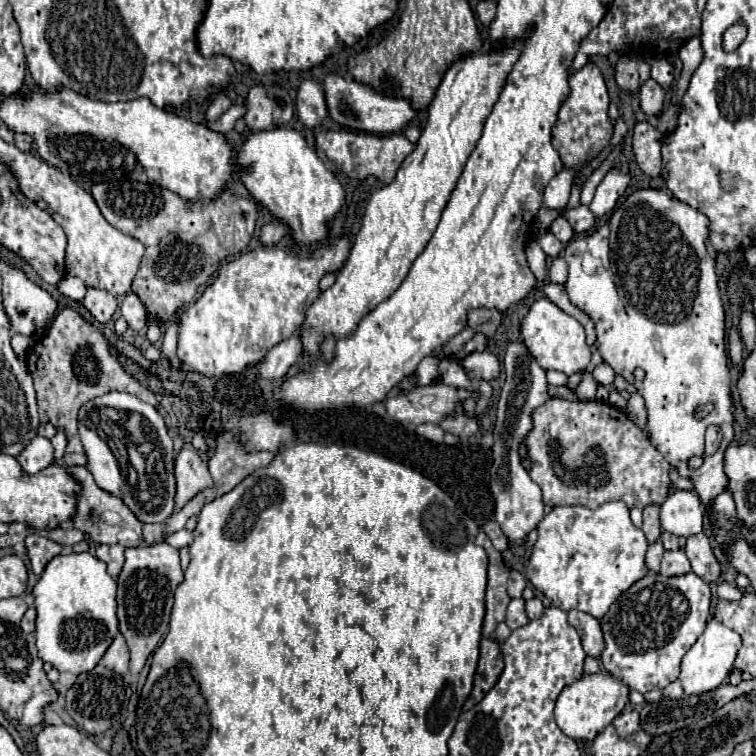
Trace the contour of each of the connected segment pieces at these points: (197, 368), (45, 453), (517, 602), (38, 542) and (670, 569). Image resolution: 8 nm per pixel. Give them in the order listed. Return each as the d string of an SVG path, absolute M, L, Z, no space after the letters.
M341 237L337 241L315 247L307 257L293 257L293 253L285 251L283 247L259 247L241 255L239 259L225 263L219 269L215 283L205 289L199 301L195 301L195 305L189 305L187 311L179 313L177 355L183 361L183 369L201 373L205 377L221 377L241 373L247 365L259 363L271 347L301 329L307 309L319 295L319 279L331 271L341 269L349 257L349 251L351 239Z
M35 437L19 455L17 455L17 461L19 465L29 473L29 475L35 475L39 473L41 469L49 467L53 463L53 447L51 447L51 441L45 439L45 437Z
M511 599L511 603L509 603L505 615L505 623L507 623L507 627L509 627L511 631L515 631L515 629L527 625L528 621L529 619L525 611L525 599Z
M29 533L29 537L25 539L25 545L27 545L27 553L29 553L29 561L31 561L31 569L37 577L41 577L41 573L45 571L45 565L63 553L63 547L47 537L41 537L41 535L35 535L35 533Z
M679 549L679 551L667 551L663 555L663 561L661 561L661 575L665 577L675 577L675 575L685 575L691 571L691 565L689 565L689 559L687 555Z

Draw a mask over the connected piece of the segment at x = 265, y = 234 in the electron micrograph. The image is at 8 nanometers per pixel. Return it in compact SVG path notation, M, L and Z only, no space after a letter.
M275 219L275 221L267 223L267 225L263 225L263 229L261 229L261 241L265 245L275 245L275 243L279 243L285 237L285 233L289 233L289 225L285 221Z

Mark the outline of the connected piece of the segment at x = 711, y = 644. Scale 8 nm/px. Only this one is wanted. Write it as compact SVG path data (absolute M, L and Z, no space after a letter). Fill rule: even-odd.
M709 619L705 631L701 633L697 643L685 653L685 657L681 661L679 681L683 683L685 695L699 695L699 693L717 689L727 679L727 675L731 673L739 649L741 649L739 633L735 633L733 629L725 627L723 623L719 623L715 619Z

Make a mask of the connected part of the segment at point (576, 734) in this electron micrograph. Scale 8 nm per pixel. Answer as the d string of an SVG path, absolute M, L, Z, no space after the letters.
M607 671L583 675L581 679L569 683L557 697L555 721L565 735L579 741L591 741L595 733L599 733L599 729L605 729L625 709L625 705L629 703L629 693L631 689Z

